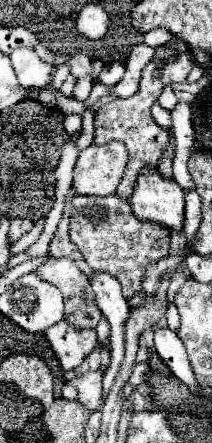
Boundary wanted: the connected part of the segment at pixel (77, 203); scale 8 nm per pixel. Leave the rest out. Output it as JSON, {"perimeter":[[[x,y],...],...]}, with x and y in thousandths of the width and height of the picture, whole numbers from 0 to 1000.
{"perimeter":[[[358,440],[340,454],[325,537],[392,573],[401,591],[458,609],[542,623],[580,646],[580,668],[627,673],[675,646],[675,619],[693,596],[788,578],[797,537],[741,510],[693,510],[618,483],[608,456],[542,442],[448,447]]]}

